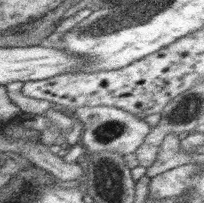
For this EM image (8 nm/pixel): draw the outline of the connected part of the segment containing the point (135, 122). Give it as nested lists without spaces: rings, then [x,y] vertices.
[[[79,106],[70,113],[75,119],[82,122],[84,129],[80,136],[80,144],[86,146],[88,152],[98,150],[114,151],[118,154],[130,154],[144,142],[147,134],[152,130],[150,125],[135,114],[121,108],[106,106]]]

